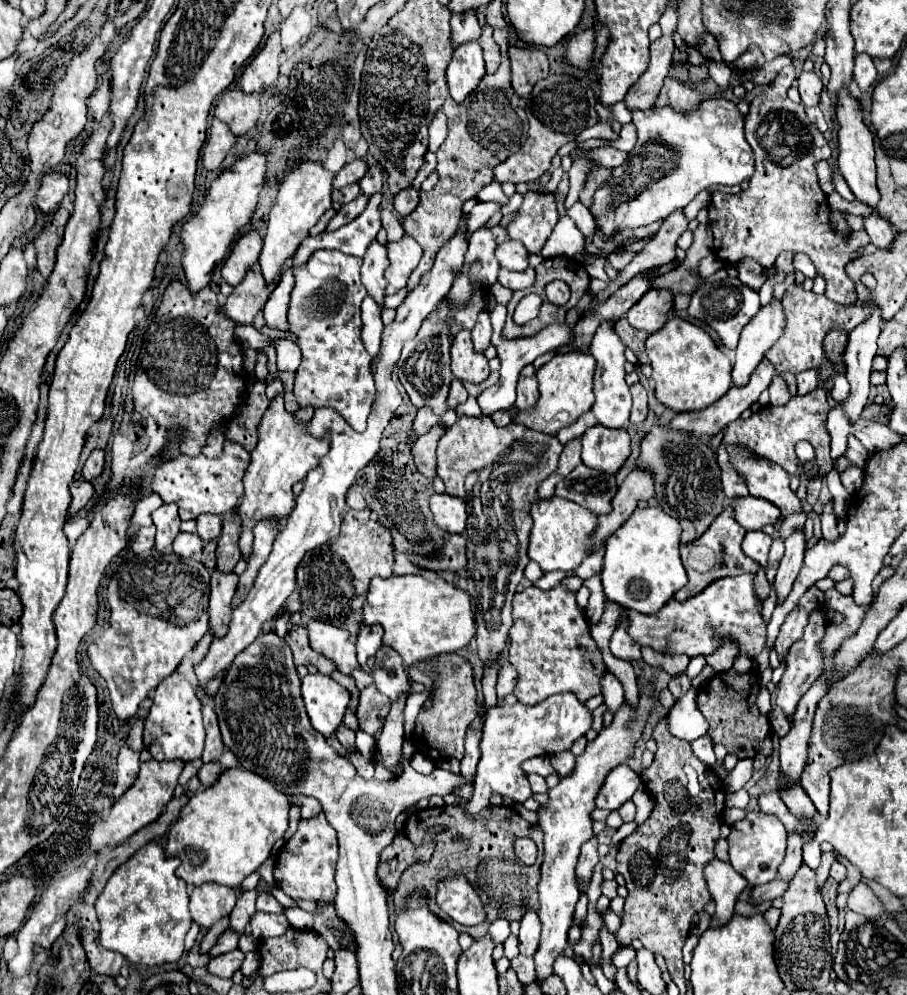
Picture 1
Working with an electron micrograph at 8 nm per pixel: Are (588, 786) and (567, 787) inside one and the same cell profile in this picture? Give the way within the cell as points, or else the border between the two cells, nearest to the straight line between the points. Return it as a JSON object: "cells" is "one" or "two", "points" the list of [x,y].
{"cells":"one","points":[[578,785]]}

